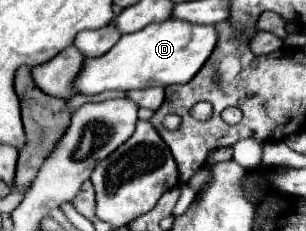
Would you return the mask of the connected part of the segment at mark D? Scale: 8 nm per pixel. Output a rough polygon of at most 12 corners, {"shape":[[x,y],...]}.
{"shape":[[170,17],[86,59],[82,95],[185,84],[214,25]]}

